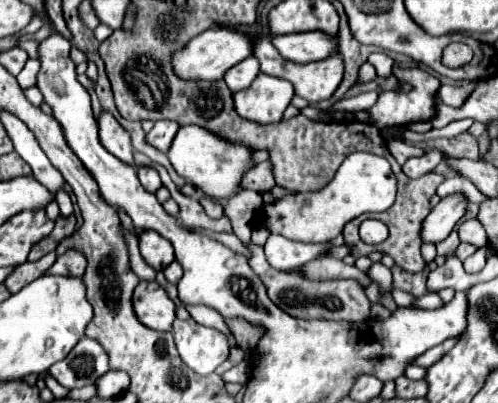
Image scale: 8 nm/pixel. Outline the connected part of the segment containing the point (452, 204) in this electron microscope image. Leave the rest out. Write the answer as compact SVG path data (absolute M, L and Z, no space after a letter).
M453 193L439 201L437 207L431 209L431 213L423 221L421 237L427 243L439 243L443 241L455 223L465 215L467 211L467 197L463 193Z

